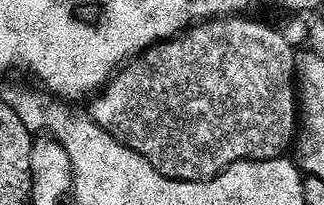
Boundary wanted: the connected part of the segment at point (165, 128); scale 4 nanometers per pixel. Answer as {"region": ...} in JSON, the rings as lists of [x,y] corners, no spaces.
{"region":[[[218,18],[202,22],[174,36],[172,40],[162,40],[154,44],[152,48],[146,48],[140,56],[126,63],[105,85],[100,95],[92,101],[94,104],[91,119],[119,143],[145,158],[159,174],[168,179],[184,180],[187,183],[214,180],[222,172],[227,171],[232,164],[237,164],[241,160],[282,159],[288,153],[285,151],[292,144],[294,147],[295,137],[299,132],[299,89],[295,83],[298,53],[293,52],[292,46],[275,29],[245,19],[249,18]]]}

